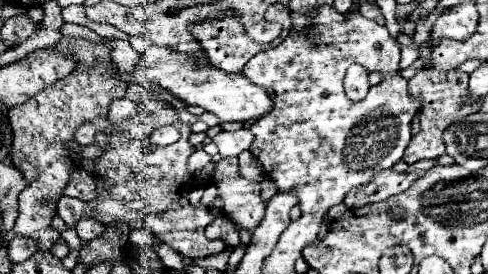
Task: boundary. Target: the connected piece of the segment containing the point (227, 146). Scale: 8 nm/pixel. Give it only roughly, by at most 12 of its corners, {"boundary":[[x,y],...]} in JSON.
{"boundary":[[247,127],[213,137],[221,157],[237,157],[251,147]]}

